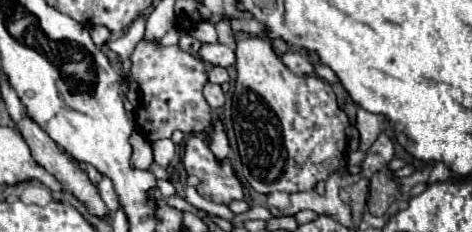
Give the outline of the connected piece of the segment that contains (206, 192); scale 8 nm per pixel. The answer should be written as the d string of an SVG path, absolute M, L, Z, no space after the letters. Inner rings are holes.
M200 136L186 138L182 162L188 174L194 174L202 180L198 192L204 198L216 204L228 204L230 200L244 198L244 190L240 186L240 180L234 176L230 162L220 164Z

